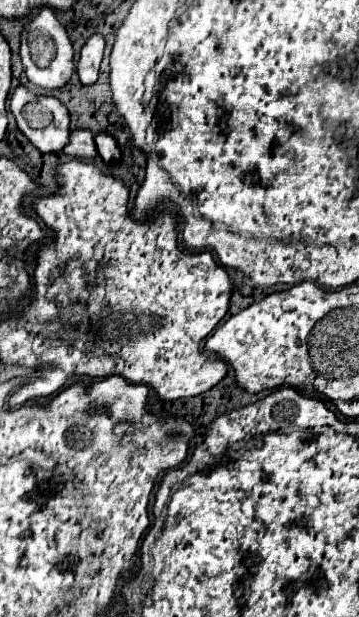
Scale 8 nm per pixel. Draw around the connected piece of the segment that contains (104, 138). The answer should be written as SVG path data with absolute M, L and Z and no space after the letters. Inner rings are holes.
M107 133L95 135L95 145L97 145L97 151L99 151L99 155L103 157L105 163L121 159L121 151L117 147L117 141L111 135L107 135Z

